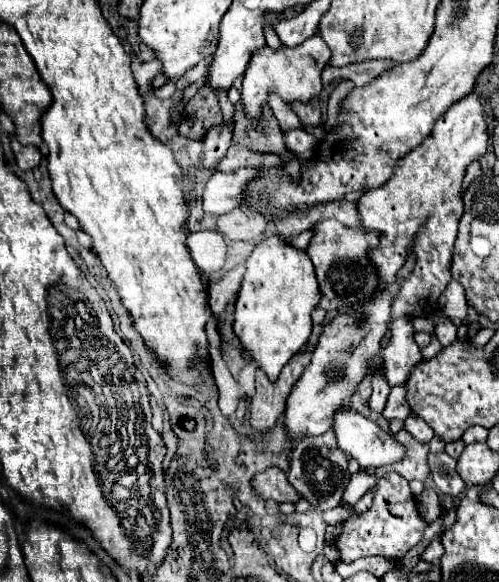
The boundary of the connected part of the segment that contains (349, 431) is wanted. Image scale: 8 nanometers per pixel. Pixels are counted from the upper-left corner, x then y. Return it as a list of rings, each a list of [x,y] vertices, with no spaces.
[[[341,409],[339,413],[335,413],[331,429],[335,431],[339,449],[343,449],[345,455],[353,457],[361,467],[389,465],[389,463],[399,461],[403,457],[403,453],[405,453],[403,447],[393,439],[391,433],[385,433],[377,423],[369,421],[367,417],[363,417],[361,413],[357,413],[353,409]]]

